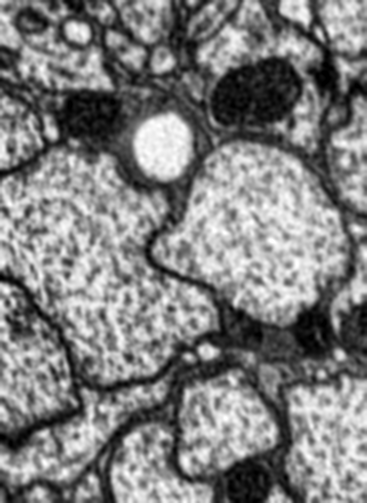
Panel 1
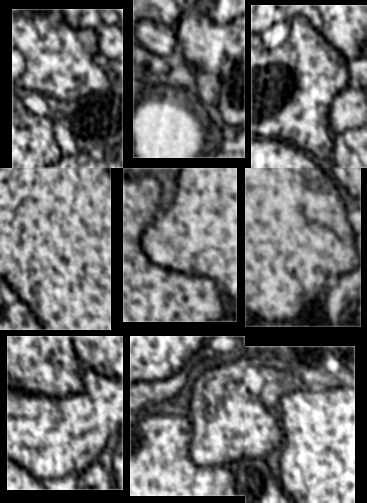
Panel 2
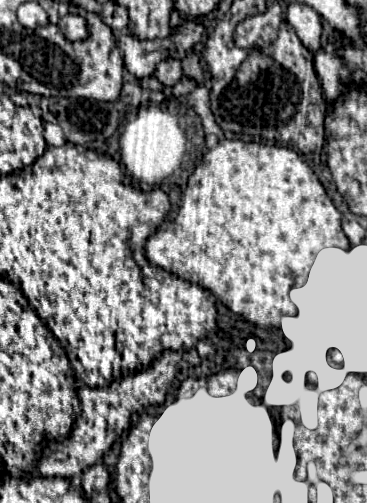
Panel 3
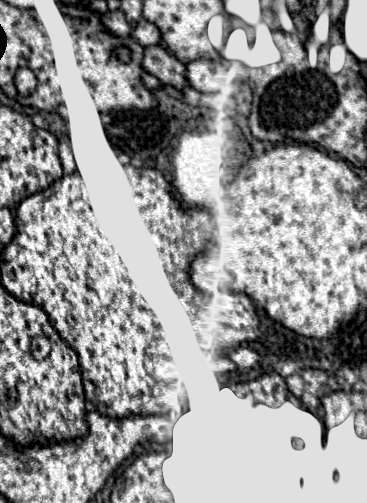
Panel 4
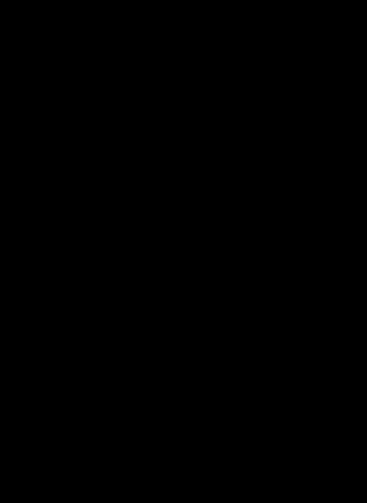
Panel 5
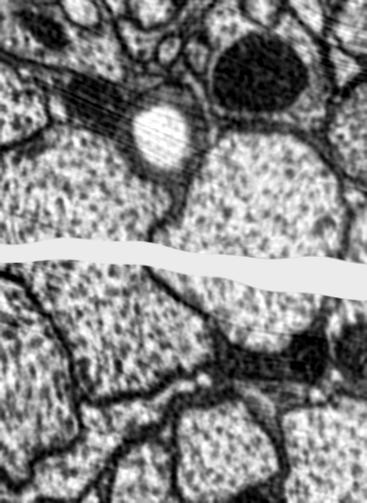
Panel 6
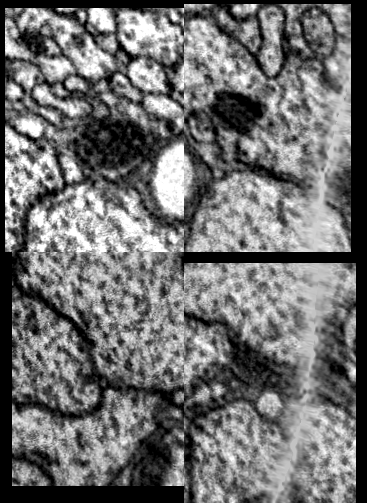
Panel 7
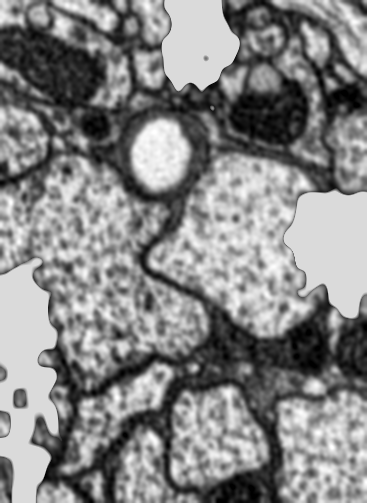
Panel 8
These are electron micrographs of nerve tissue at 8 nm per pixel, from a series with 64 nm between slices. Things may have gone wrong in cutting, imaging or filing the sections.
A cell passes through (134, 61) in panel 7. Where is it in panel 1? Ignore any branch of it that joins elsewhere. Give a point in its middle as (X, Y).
(162, 62)

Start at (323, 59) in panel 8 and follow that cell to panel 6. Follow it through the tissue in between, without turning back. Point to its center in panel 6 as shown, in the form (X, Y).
(304, 3)

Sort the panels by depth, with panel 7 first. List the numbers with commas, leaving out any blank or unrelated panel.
7, 2, 4, 1, 6, 3, 8

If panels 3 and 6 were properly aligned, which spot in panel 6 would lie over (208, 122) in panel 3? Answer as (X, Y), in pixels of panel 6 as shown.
(208, 107)

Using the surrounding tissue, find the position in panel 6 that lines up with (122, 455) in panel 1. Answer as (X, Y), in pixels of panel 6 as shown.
(119, 476)

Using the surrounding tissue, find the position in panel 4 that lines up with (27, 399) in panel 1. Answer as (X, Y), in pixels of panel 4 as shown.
(43, 424)

